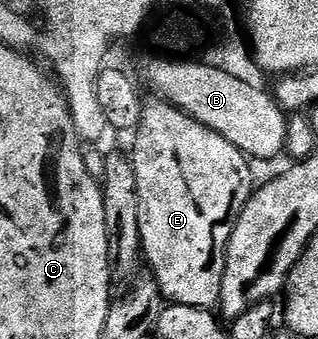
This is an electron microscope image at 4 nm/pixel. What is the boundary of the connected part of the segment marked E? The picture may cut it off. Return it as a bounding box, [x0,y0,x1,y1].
[134,99,256,308]

